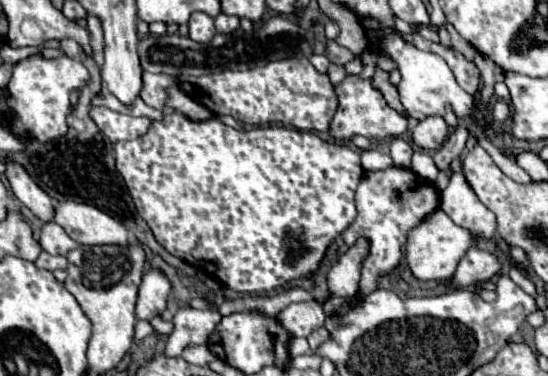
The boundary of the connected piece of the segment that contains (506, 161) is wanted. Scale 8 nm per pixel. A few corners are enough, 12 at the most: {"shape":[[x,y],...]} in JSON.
{"shape":[[478,138],[492,160],[506,176],[518,184],[530,184],[532,178],[504,156],[492,142]]}

